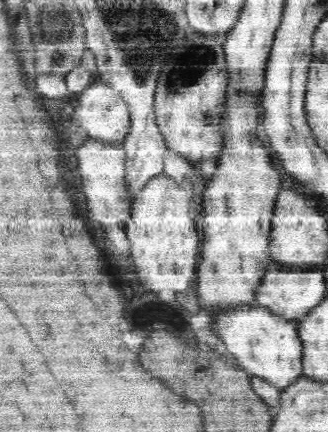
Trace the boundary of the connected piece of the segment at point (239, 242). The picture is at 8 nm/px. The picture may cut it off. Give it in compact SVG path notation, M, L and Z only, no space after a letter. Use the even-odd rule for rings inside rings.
M231 91L229 96L229 105L227 108L227 113L225 114L225 121L223 122L223 126L225 126L225 147L222 149L220 158L218 163L216 163L217 167L217 175L214 175L207 184L205 191L203 192L203 213L202 213L202 220L204 222L204 242L202 242L202 258L200 258L200 264L202 266L198 266L198 294L200 296L198 298L198 302L200 302L200 306L206 314L208 314L208 318L210 318L210 323L208 324L208 329L212 332L212 336L214 336L214 340L212 342L205 342L201 343L200 345L211 354L217 354L218 356L225 356L228 352L228 348L224 354L221 355L218 352L218 344L220 344L221 338L219 334L215 332L215 322L220 315L223 315L225 312L228 312L232 309L237 309L238 307L258 307L259 302L257 301L257 292L262 286L262 282L264 282L264 278L266 278L266 273L269 271L269 266L274 262L271 258L271 251L270 251L270 238L273 228L273 220L275 216L275 204L278 198L278 194L280 194L281 184L278 172L274 169L272 165L272 161L270 158L270 153L264 149L262 143L256 139L255 130L258 123L256 123L256 109L252 107L252 103L248 101L248 99L244 99L242 95L238 95L238 93Z

